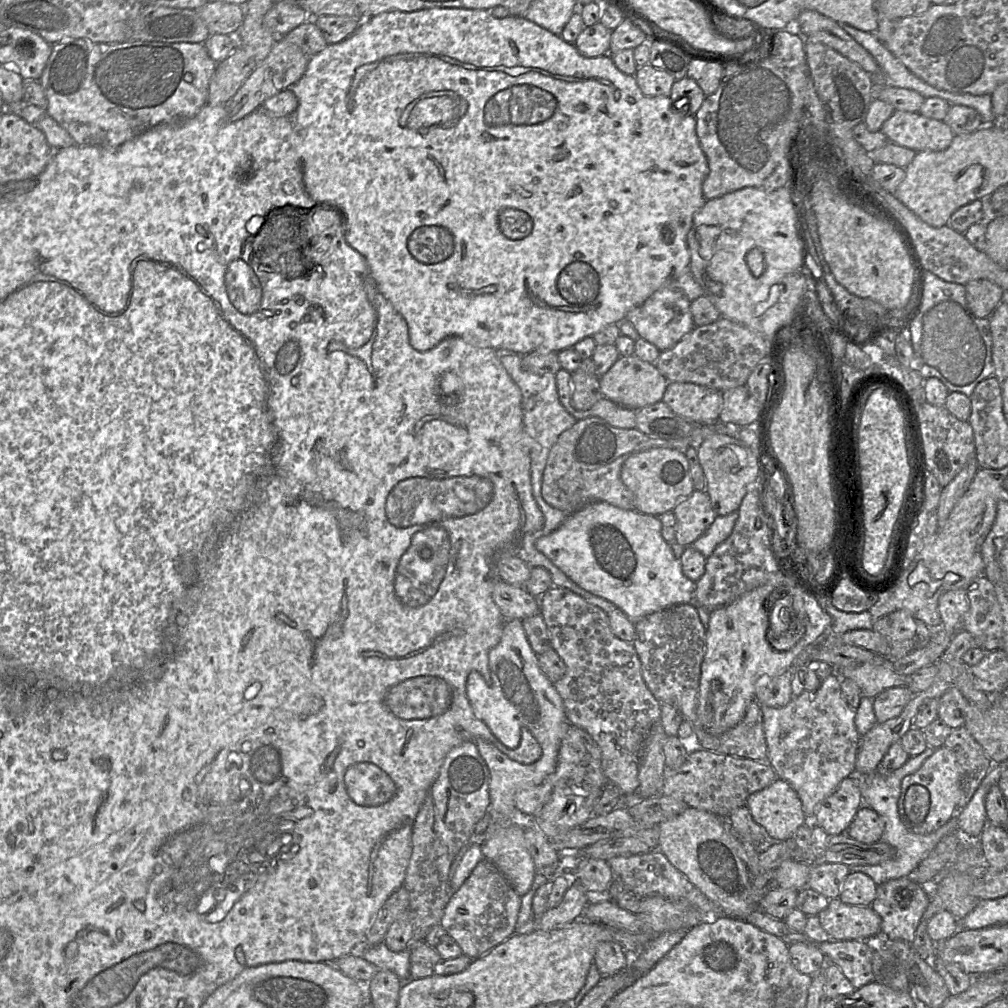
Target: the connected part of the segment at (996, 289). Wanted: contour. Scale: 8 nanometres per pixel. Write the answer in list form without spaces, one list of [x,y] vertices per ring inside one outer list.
[[[986,279],[969,281],[965,290],[968,307],[978,318],[989,318],[1000,304],[1003,294],[1000,286]]]

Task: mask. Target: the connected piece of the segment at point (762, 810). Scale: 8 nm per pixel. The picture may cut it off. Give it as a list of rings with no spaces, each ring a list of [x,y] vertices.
[[[779,778],[749,795],[746,806],[772,840],[792,841],[796,830],[809,821],[796,791]]]

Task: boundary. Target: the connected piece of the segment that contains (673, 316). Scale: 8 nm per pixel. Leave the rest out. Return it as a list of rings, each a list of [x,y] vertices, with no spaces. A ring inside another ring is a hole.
[[[677,281],[658,289],[643,304],[629,311],[624,319],[632,324],[641,338],[655,345],[660,351],[672,348],[695,327],[691,301],[677,286]]]

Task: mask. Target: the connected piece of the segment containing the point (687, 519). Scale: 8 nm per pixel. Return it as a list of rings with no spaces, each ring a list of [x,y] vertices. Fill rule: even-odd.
[[[694,490],[673,510],[677,520],[676,542],[692,545],[713,523],[716,513],[706,491]]]

